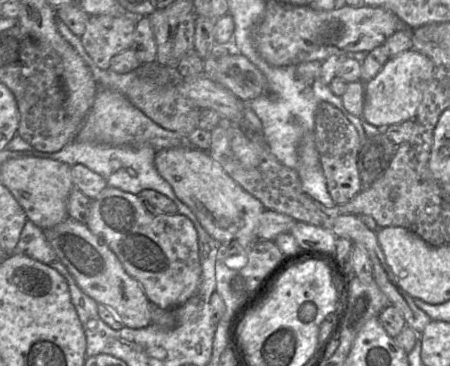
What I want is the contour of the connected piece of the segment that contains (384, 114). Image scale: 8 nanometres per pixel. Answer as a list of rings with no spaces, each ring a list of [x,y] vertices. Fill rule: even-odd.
[[[415,50],[405,51],[390,58],[373,79],[364,82],[362,117],[380,130],[390,125],[413,120],[417,115],[423,92],[433,73],[434,64],[432,60]]]

